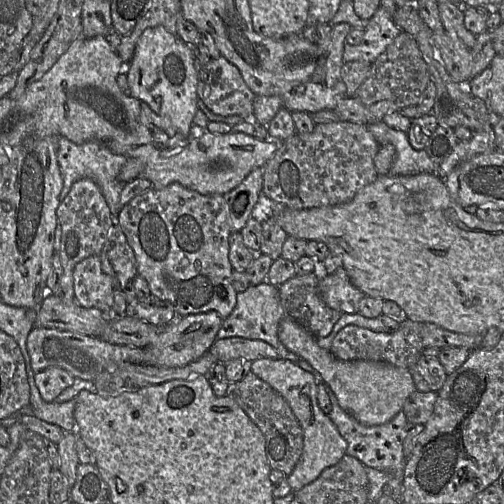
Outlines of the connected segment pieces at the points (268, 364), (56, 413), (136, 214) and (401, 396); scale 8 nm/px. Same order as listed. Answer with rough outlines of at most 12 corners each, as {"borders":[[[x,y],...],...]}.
{"borders":[[[287,359],[251,371],[289,404],[303,452],[286,477],[292,492],[346,454],[347,442],[319,407],[314,375]],[[26,372],[31,392],[32,415],[76,432],[76,397],[62,403],[47,403]],[[178,182],[122,207],[138,275],[177,317],[238,293],[223,195]],[[289,316],[281,343],[320,373],[364,426],[392,420],[416,391],[409,369],[336,358]]]}

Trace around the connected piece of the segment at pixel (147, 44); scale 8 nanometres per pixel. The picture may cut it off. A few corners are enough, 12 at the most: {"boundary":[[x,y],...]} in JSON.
{"boundary":[[145,29],[127,71],[129,95],[191,136],[198,110],[192,48]]}

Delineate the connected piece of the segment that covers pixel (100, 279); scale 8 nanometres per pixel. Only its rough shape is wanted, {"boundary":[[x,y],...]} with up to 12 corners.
{"boundary":[[99,255],[73,272],[75,302],[113,315],[114,286]]}

